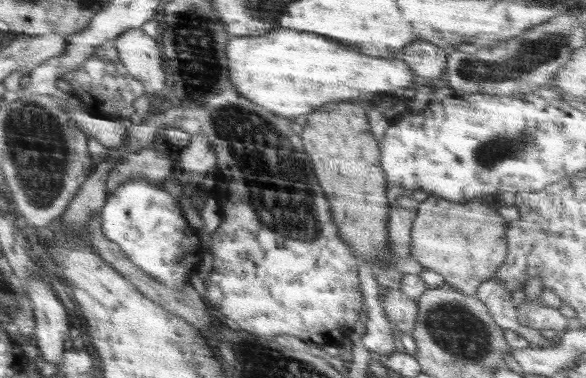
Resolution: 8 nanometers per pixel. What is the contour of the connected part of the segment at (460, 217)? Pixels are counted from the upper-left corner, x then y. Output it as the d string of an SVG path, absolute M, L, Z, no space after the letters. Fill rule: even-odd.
M430 195L419 203L412 225L411 259L442 275L460 293L474 297L478 286L494 276L507 257L507 222L495 207L487 205L486 198L451 202Z

